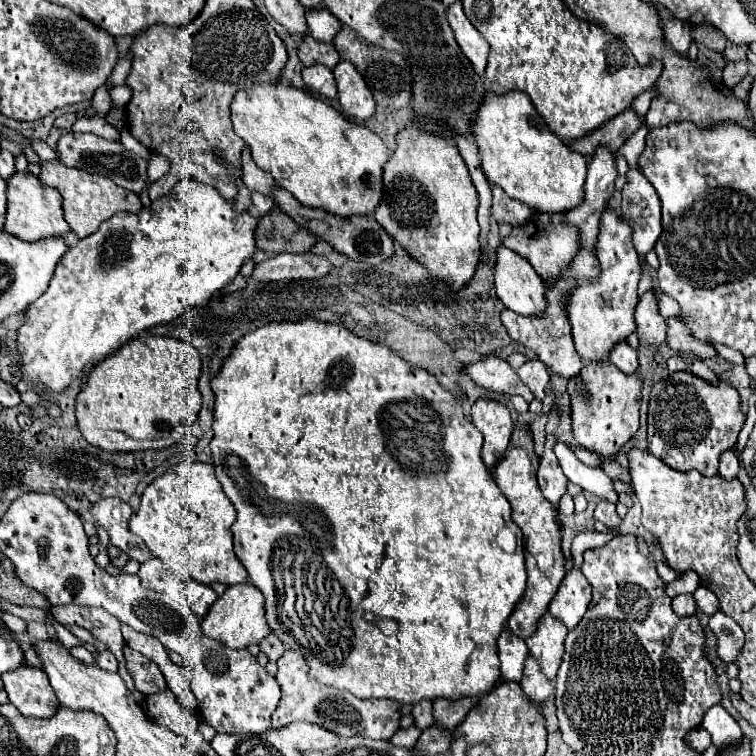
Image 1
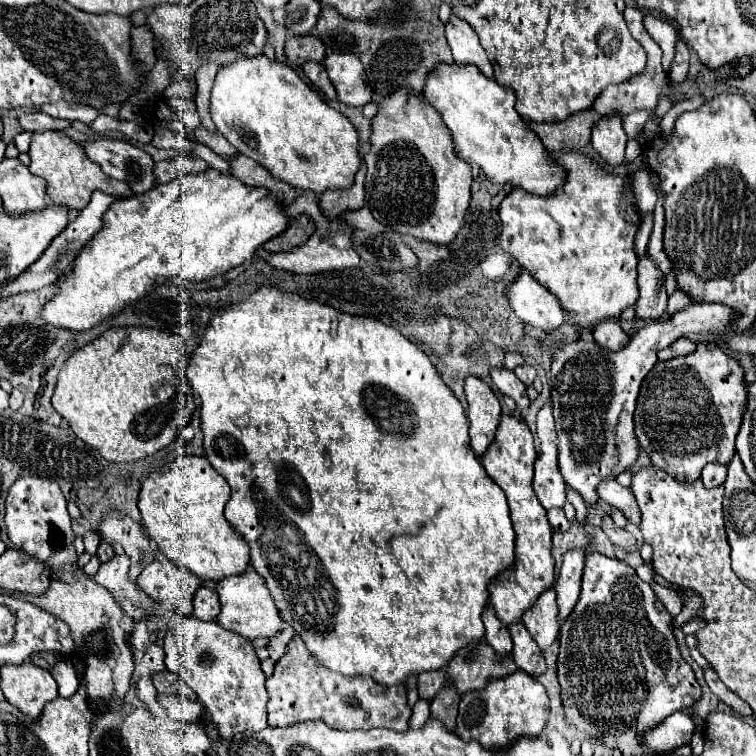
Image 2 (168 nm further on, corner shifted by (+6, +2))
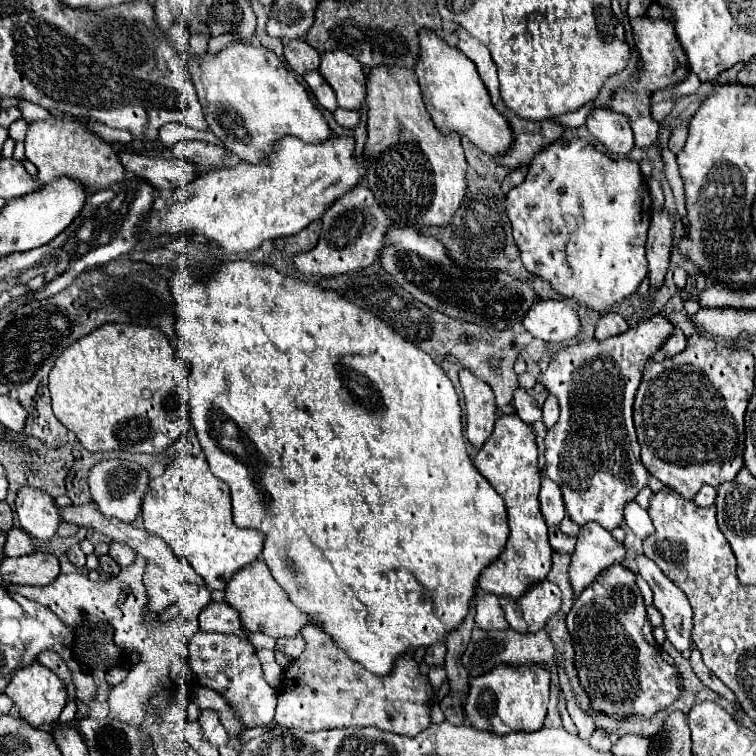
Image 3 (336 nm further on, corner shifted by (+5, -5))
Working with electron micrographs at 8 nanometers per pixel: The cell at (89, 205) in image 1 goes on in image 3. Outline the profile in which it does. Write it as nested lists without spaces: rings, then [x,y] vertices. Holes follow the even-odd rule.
[[[51,118],[45,122],[29,124],[25,138],[25,158],[37,166],[37,180],[41,184],[51,184],[53,180],[67,176],[79,182],[89,194],[95,194],[109,188],[111,184],[125,180],[125,170],[121,168],[121,164],[117,164],[117,156],[111,146],[93,136],[89,126],[73,120]]]

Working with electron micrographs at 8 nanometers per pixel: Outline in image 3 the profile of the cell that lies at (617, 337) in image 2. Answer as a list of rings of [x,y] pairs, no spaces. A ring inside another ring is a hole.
[[[609,312],[609,314],[605,314],[605,316],[599,320],[597,330],[595,330],[595,338],[597,338],[599,342],[603,342],[603,340],[607,340],[607,338],[621,336],[621,334],[625,334],[627,330],[629,330],[629,324],[627,324],[619,314]]]

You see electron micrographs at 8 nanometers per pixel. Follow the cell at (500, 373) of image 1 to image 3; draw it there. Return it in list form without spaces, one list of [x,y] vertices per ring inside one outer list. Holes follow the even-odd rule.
[[[517,388],[513,392],[513,406],[515,406],[515,412],[517,416],[525,422],[525,424],[533,424],[537,420],[541,420],[541,406],[535,402],[535,398],[523,390],[523,388]]]

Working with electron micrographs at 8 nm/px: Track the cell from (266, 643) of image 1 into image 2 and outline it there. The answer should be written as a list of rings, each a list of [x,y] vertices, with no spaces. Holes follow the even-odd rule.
[[[286,627],[286,629],[282,629],[278,635],[274,635],[270,639],[268,651],[270,651],[270,659],[272,661],[278,661],[286,653],[286,647],[292,641],[292,637],[294,637],[294,629],[292,627]]]

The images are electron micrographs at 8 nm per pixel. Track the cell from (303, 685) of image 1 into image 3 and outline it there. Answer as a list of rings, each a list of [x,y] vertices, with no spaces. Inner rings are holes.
[[[317,624],[303,626],[301,636],[305,640],[305,650],[283,672],[283,686],[273,718],[277,726],[303,732],[375,726],[403,736],[417,736],[431,724],[427,708],[431,688],[429,680],[421,676],[415,660],[401,660],[389,676],[373,676],[335,648],[333,640],[329,640]]]

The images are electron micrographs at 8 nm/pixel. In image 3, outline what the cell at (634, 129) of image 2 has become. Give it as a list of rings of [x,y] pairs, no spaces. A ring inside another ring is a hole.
[[[665,100],[665,102],[653,104],[653,106],[651,106],[653,120],[665,120],[665,118],[667,118],[667,114],[671,112],[671,108],[673,108],[673,100]]]

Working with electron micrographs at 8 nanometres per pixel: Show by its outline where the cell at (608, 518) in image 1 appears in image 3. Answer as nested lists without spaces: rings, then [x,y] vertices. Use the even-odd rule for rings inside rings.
[[[637,554],[635,556],[639,574],[647,580],[647,584],[651,586],[655,600],[653,604],[659,608],[659,612],[663,614],[663,628],[667,634],[667,640],[679,650],[689,650],[691,648],[691,606],[687,596],[675,588],[675,584],[663,576],[663,572],[659,572],[657,564],[653,560],[649,560],[645,554]]]

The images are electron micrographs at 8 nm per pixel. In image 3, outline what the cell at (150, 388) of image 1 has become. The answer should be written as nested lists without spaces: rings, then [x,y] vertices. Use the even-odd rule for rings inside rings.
[[[103,324],[97,332],[83,336],[83,340],[77,340],[75,344],[71,344],[55,362],[51,374],[49,374],[49,390],[51,390],[51,400],[53,400],[53,412],[59,418],[59,422],[75,432],[77,440],[89,450],[89,452],[111,452],[111,450],[121,450],[121,452],[141,452],[141,454],[159,454],[165,448],[169,448],[173,444],[173,440],[179,438],[181,434],[181,426],[185,426],[187,422],[187,410],[185,410],[185,402],[189,400],[189,362],[178,357],[177,347],[173,348],[167,335],[159,332],[157,328],[145,328],[145,326],[135,326],[135,324]]]

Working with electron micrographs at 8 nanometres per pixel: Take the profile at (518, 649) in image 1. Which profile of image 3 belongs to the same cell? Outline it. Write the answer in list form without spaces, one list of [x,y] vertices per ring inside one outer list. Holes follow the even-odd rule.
[[[481,594],[477,600],[477,614],[475,624],[483,630],[505,630],[509,628],[503,618],[503,608],[499,604],[499,598],[493,594]]]

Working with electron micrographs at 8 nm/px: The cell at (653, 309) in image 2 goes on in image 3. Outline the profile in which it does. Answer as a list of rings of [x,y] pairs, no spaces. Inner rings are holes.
[[[665,210],[653,214],[645,250],[649,262],[649,274],[647,274],[649,286],[651,290],[657,292],[665,282],[665,274],[669,270],[669,252],[671,252],[671,218]]]

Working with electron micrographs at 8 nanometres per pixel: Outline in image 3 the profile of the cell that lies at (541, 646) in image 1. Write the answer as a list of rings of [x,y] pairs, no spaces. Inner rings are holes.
[[[545,580],[543,584],[531,588],[521,600],[521,610],[523,618],[529,624],[529,632],[539,632],[543,630],[549,620],[559,612],[561,608],[561,590]]]

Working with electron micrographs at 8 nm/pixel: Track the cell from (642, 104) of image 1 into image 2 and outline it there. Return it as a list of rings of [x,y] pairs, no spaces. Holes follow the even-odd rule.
[[[626,7],[624,9],[624,17],[626,17],[626,23],[628,23],[628,29],[632,33],[632,37],[644,47],[646,51],[646,71],[644,75],[640,77],[632,77],[628,79],[626,83],[620,83],[620,85],[608,85],[608,89],[604,89],[604,93],[600,93],[600,97],[596,97],[596,103],[592,105],[592,109],[596,109],[598,113],[604,113],[604,115],[610,115],[610,113],[620,113],[620,115],[628,115],[632,111],[638,111],[638,109],[654,109],[656,103],[658,103],[658,95],[660,93],[670,93],[670,87],[668,87],[668,77],[660,65],[660,59],[662,59],[662,51],[660,47],[652,41],[652,37],[646,33],[644,25],[642,25],[642,17],[644,13],[638,9],[638,7]]]

